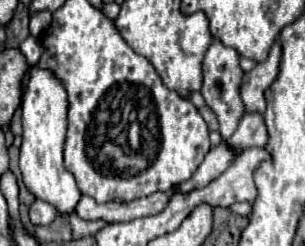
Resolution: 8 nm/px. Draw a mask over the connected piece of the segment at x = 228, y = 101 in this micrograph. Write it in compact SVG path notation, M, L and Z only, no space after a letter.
M217 38L211 42L205 60L203 60L203 88L201 94L205 98L205 102L211 106L211 110L217 114L219 118L219 134L221 138L229 138L235 128L239 126L245 110L243 110L243 102L239 98L239 82L243 78L243 70L239 68L239 54L227 46L223 46Z

